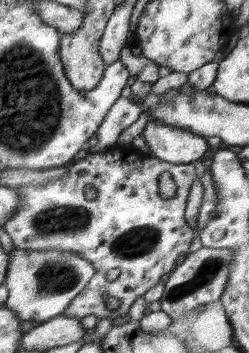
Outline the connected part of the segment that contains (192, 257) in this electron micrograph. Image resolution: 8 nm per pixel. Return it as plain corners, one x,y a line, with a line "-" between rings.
203,247
188,253
184,261
170,272
164,285
163,296
159,300
164,313
172,320
184,314
221,299
227,283
229,283
230,265
233,253
230,250

